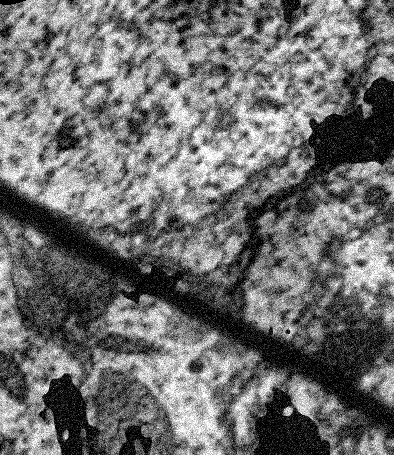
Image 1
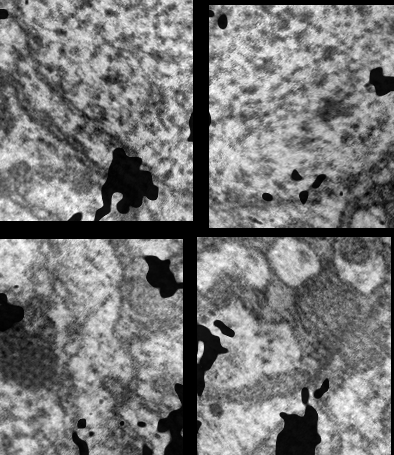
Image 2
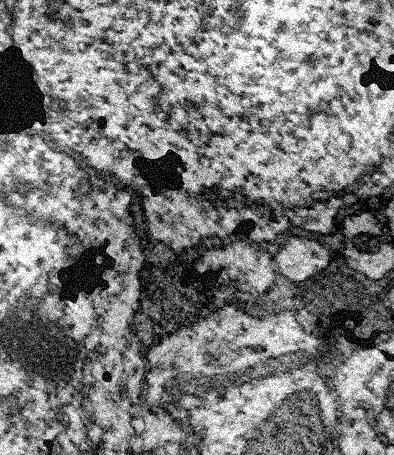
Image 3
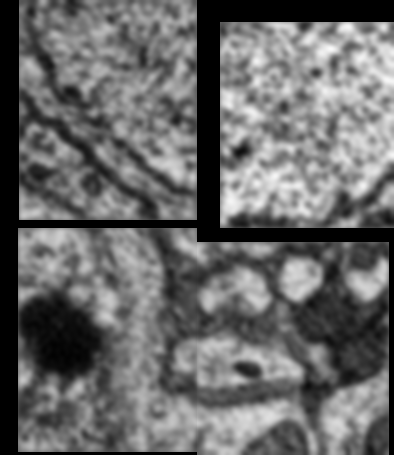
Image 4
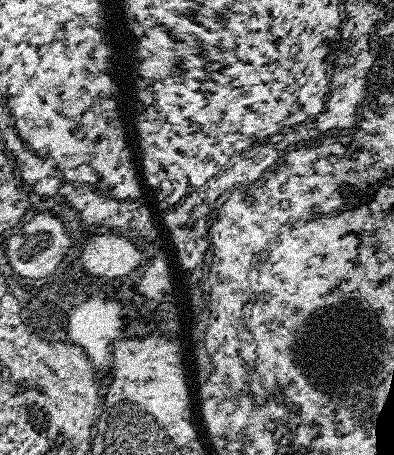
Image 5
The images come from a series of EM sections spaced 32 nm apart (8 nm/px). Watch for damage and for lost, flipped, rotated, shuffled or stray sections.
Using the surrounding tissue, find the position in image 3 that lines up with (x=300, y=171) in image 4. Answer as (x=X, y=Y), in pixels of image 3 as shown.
(x=277, y=161)

